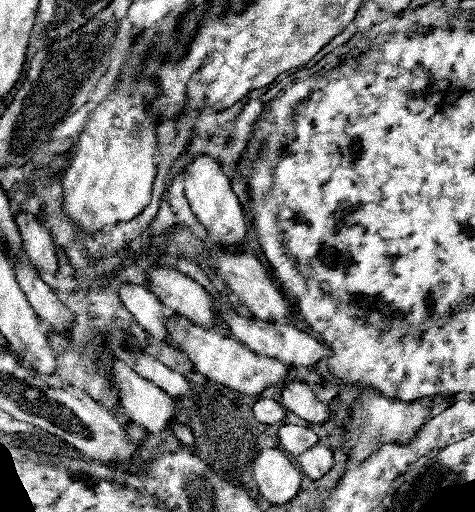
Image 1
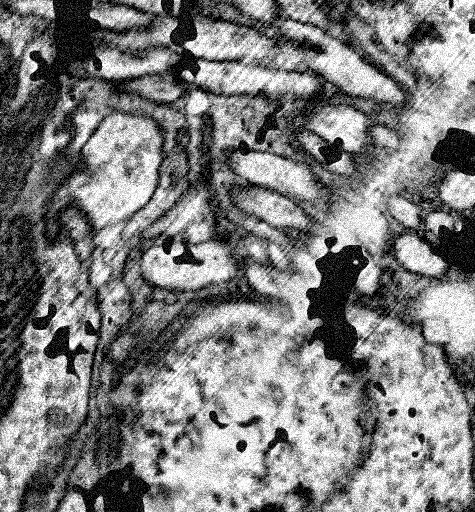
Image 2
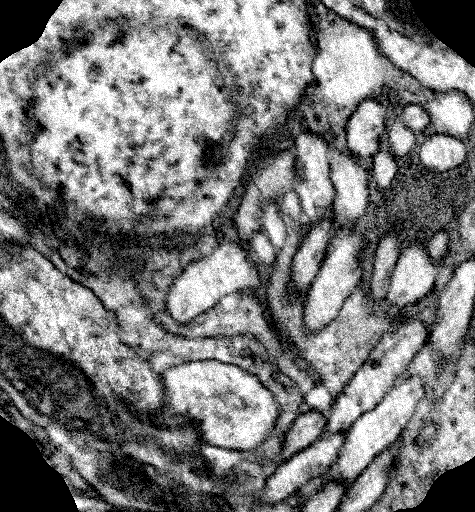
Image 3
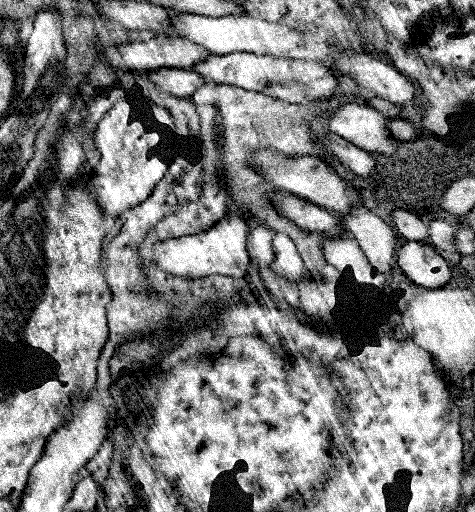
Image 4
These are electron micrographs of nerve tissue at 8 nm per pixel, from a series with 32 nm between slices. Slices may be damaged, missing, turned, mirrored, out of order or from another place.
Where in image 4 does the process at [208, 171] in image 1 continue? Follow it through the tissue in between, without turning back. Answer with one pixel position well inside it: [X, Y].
[223, 252]

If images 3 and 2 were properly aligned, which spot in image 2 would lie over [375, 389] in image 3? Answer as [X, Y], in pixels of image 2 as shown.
[246, 71]

